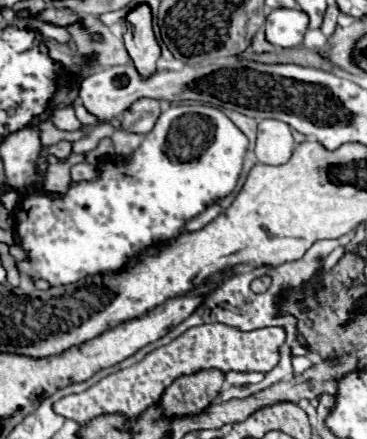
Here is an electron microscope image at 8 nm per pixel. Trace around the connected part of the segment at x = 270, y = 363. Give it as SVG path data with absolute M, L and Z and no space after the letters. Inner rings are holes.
M224 323L192 327L180 337L176 337L172 343L148 353L140 363L104 377L84 393L62 397L60 401L54 403L54 411L76 423L88 423L98 415L114 415L114 413L124 415L128 423L132 423L136 421L136 417L140 417L140 413L144 413L144 409L158 405L164 389L170 387L182 375L194 375L204 369L220 369L224 373L272 371L280 361L280 347L284 345L284 341L286 341L284 327L264 327L248 333L244 333L242 329L232 329Z

